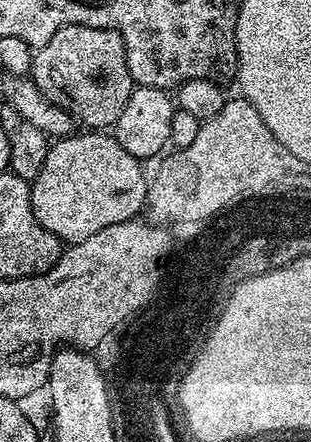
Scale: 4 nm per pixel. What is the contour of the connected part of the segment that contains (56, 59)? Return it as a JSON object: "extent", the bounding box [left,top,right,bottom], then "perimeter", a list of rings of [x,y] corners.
{"extent":[29,25,136,131],"perimeter":[[[66,25],[58,29],[48,43],[37,46],[29,76],[49,101],[74,117],[79,126],[90,131],[106,131],[120,119],[128,95],[136,88],[128,71],[128,55],[124,39],[116,31]]]}

